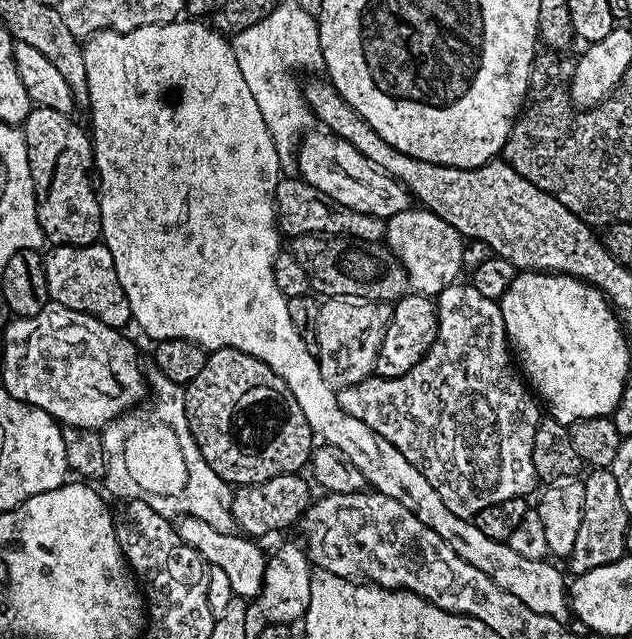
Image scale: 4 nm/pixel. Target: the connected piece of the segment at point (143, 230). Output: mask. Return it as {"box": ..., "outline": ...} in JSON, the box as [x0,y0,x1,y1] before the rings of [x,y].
{"box":[83,19,570,622],"outline":[[[177,19],[161,25],[143,25],[134,31],[126,31],[125,33],[119,33],[113,29],[102,29],[99,33],[94,33],[87,38],[83,42],[83,47],[84,58],[86,59],[86,83],[88,84],[87,108],[92,109],[92,125],[90,124],[92,155],[95,172],[97,174],[100,172],[100,181],[98,177],[100,236],[102,243],[114,259],[114,271],[118,271],[118,283],[122,283],[122,291],[126,291],[126,299],[130,299],[130,311],[132,312],[134,325],[137,325],[146,336],[152,337],[153,342],[183,339],[183,341],[192,341],[195,345],[201,345],[205,351],[237,349],[243,353],[254,355],[254,359],[262,359],[262,363],[269,365],[274,371],[274,375],[278,375],[286,383],[290,395],[294,395],[298,407],[302,407],[302,415],[306,415],[306,423],[310,423],[313,434],[323,444],[338,447],[338,451],[342,451],[346,455],[346,459],[350,459],[350,463],[354,463],[354,467],[358,467],[358,471],[362,471],[365,482],[375,492],[386,495],[390,499],[398,499],[398,503],[402,503],[402,507],[409,509],[427,529],[437,533],[458,556],[466,559],[466,563],[478,567],[478,571],[482,571],[490,580],[498,583],[498,587],[502,587],[502,591],[510,591],[510,595],[522,599],[522,603],[526,603],[526,607],[530,607],[530,611],[538,611],[538,615],[550,615],[554,619],[567,622],[568,617],[570,617],[570,593],[566,588],[566,577],[563,572],[560,574],[552,566],[553,562],[551,560],[526,559],[523,555],[518,555],[518,551],[510,551],[507,543],[495,541],[486,535],[482,535],[482,531],[478,531],[476,524],[469,518],[454,515],[454,511],[450,511],[446,507],[446,503],[442,503],[438,491],[434,491],[434,487],[430,487],[426,475],[422,475],[422,471],[418,471],[418,467],[414,467],[414,463],[410,463],[410,459],[406,459],[406,455],[402,455],[402,451],[398,451],[398,447],[394,447],[394,443],[382,439],[382,435],[378,435],[373,429],[366,427],[366,423],[362,419],[354,419],[354,415],[346,412],[340,405],[337,390],[328,385],[326,379],[322,379],[320,362],[316,360],[315,352],[310,348],[309,342],[307,345],[300,338],[303,337],[301,330],[296,329],[294,323],[290,323],[288,298],[282,295],[282,291],[278,291],[278,283],[274,283],[274,267],[272,264],[277,255],[282,252],[282,245],[280,245],[282,234],[276,228],[276,203],[274,200],[276,184],[282,180],[282,166],[278,159],[278,151],[274,147],[274,139],[266,127],[266,119],[262,119],[262,111],[254,100],[254,94],[250,92],[250,87],[246,87],[246,79],[242,79],[242,71],[238,68],[238,59],[234,59],[231,40],[215,31],[211,24],[205,23],[203,20]]]}

